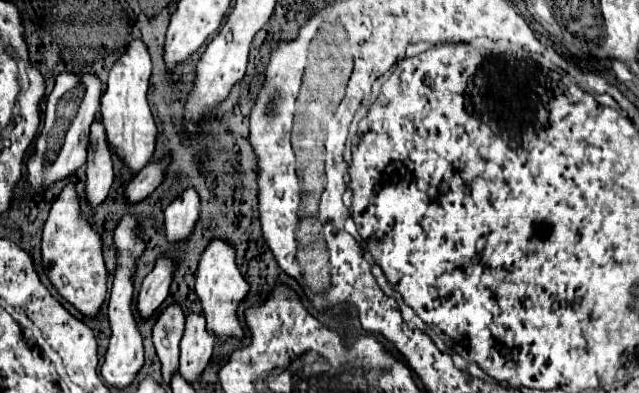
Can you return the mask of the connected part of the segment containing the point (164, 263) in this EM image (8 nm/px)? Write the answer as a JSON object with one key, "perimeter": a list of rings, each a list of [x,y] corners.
{"perimeter":[[[160,257],[156,261],[156,267],[146,275],[136,303],[136,309],[142,319],[150,319],[154,311],[164,303],[164,299],[168,297],[174,271],[176,271],[176,263],[168,257]]]}

